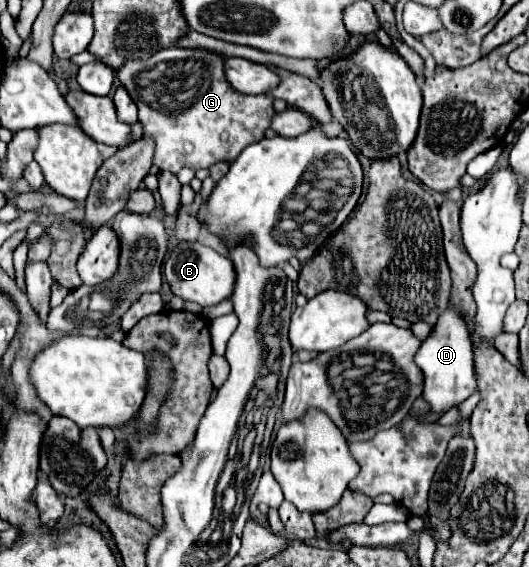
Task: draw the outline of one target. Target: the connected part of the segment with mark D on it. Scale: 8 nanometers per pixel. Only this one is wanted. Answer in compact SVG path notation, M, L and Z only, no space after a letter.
M447 307L447 311L437 319L431 337L423 341L419 353L415 355L415 363L425 373L423 399L427 401L431 413L445 413L475 393L477 385L473 373L471 337L465 319L461 319L461 313L455 307Z

